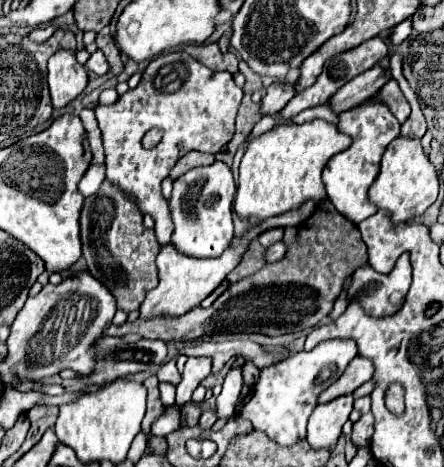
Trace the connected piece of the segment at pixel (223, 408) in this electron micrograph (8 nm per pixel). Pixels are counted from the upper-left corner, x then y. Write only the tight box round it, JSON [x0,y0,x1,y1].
[216,365,244,417]

